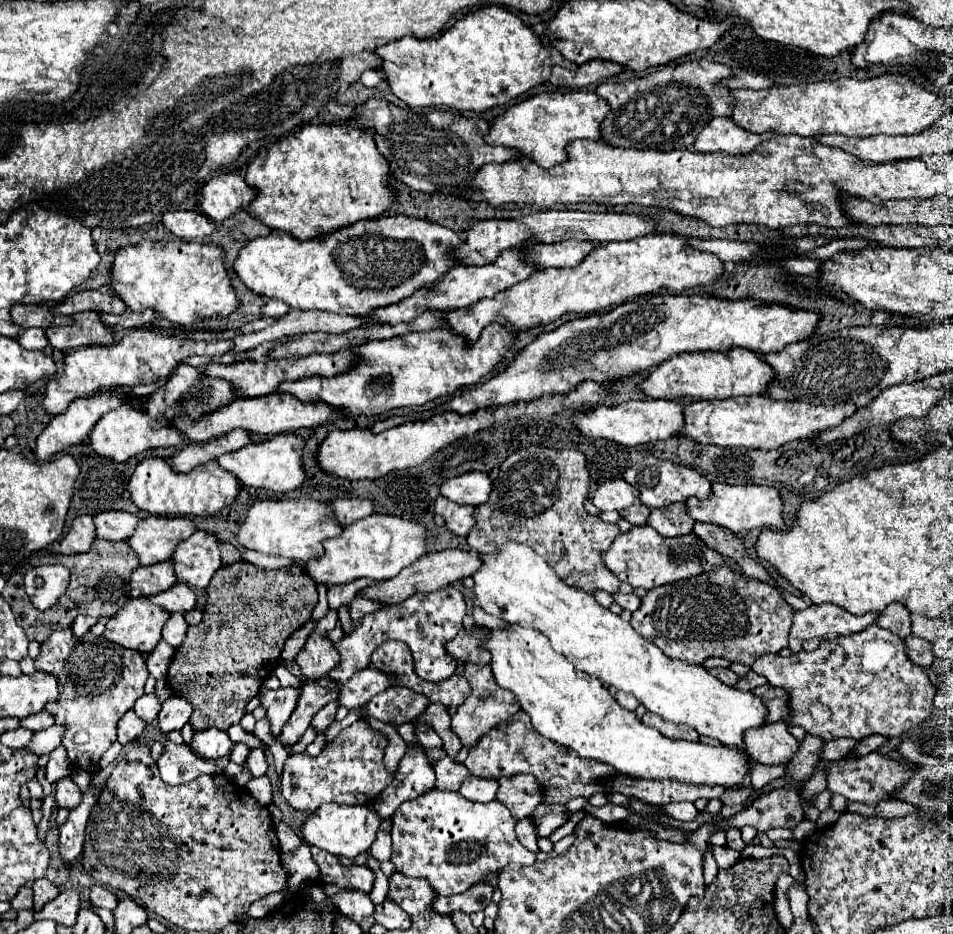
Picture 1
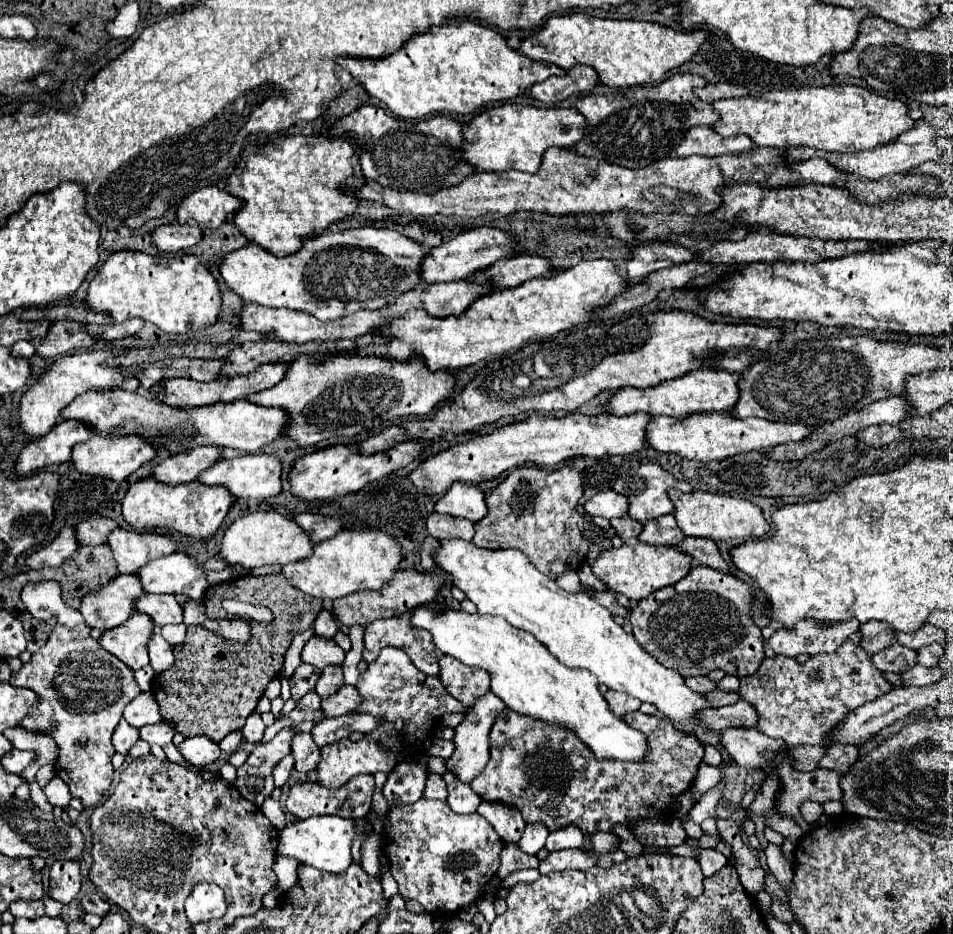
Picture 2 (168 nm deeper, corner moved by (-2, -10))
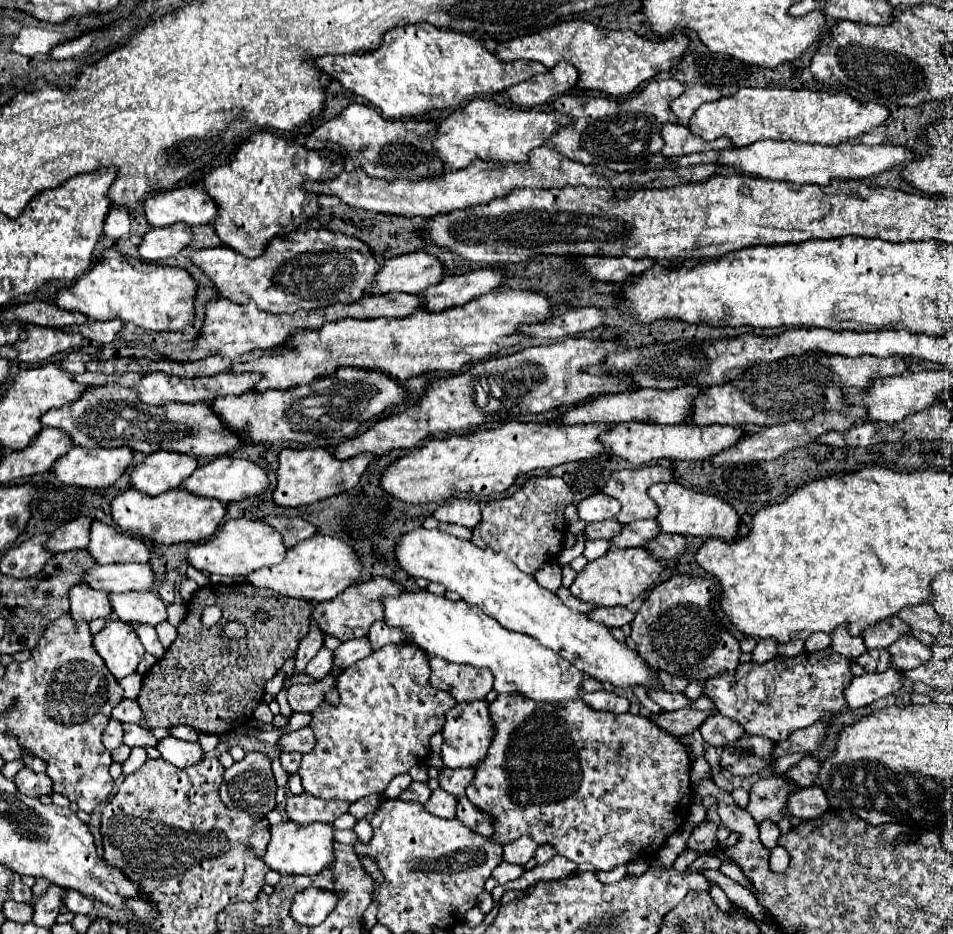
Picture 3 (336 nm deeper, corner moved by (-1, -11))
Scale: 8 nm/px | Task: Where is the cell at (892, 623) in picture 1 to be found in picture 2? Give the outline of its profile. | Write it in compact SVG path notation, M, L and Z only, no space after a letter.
M880 620L860 624L860 634L862 634L862 648L866 648L866 652L870 654L876 654L896 642L896 630Z

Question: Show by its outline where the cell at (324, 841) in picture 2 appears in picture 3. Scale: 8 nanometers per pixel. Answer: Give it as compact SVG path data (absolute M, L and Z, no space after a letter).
M293 821L273 825L267 853L261 855L259 859L267 863L269 869L281 875L315 875L333 861L333 825L325 823L297 825Z

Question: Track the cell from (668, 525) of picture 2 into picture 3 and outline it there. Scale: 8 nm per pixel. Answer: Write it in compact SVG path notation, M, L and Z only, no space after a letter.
M647 519L647 521L631 521L629 525L623 525L621 533L615 535L609 543L611 547L643 547L649 539L653 539L657 535L657 521L655 519Z

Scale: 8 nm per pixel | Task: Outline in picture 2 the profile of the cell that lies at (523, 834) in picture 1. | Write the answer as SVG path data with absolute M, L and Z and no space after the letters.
M506 844L502 850L502 868L498 868L498 878L506 878L510 872L520 868L538 868L538 858L522 852L518 844Z

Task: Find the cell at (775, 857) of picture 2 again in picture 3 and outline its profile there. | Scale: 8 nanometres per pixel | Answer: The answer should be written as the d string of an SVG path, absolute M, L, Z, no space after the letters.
M763 821L763 823L759 825L759 831L761 831L761 841L763 841L763 845L765 845L767 849L777 847L777 839L779 839L779 835L781 835L777 823L773 823L773 821Z

